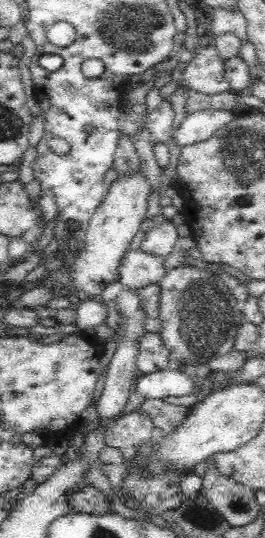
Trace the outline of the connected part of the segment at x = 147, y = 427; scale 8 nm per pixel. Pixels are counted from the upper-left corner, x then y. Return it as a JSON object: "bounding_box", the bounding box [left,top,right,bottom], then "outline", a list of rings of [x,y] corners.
{"bounding_box":[105,411,155,454],"outline":[[[132,411],[116,418],[105,432],[105,446],[118,448],[128,454],[134,446],[154,435],[155,428],[147,415]]]}

